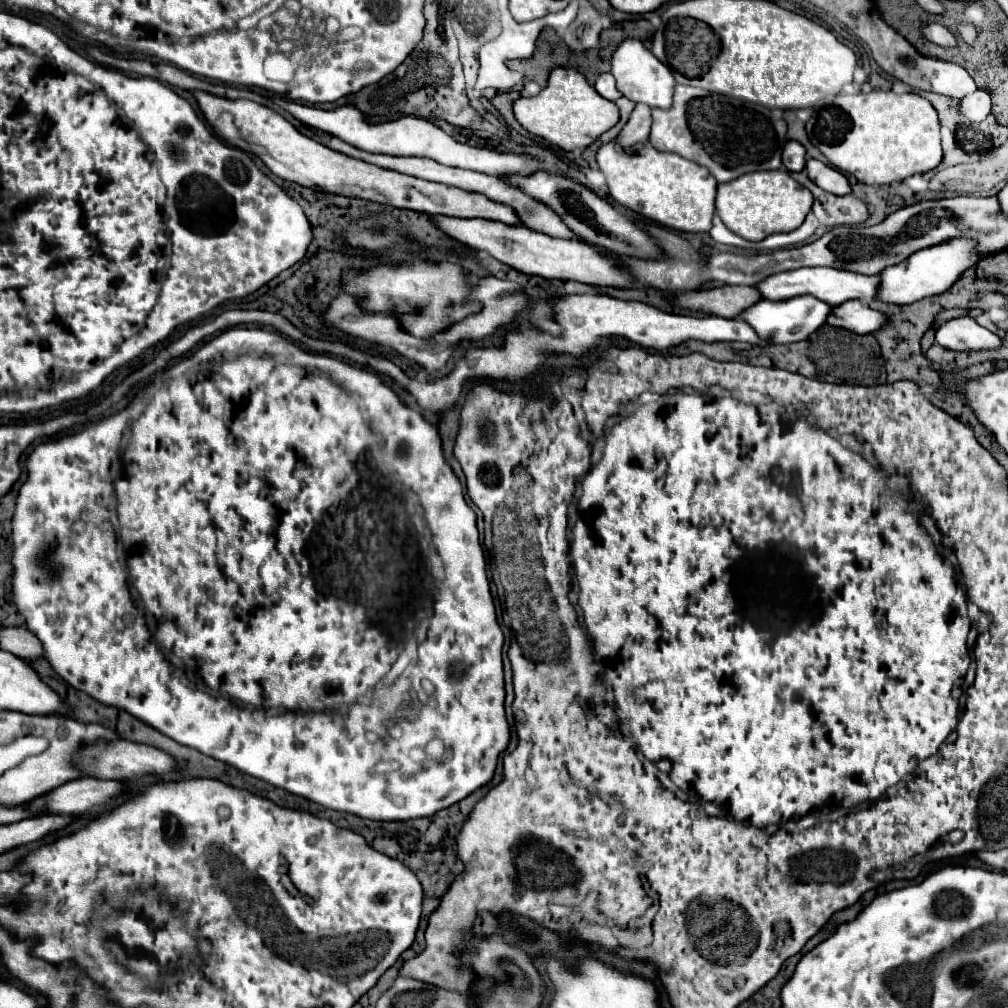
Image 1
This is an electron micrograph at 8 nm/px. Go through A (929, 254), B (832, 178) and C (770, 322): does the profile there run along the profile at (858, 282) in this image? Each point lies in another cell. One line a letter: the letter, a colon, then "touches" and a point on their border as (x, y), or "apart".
A: touches (879, 287)
B: apart
C: touches (801, 294)

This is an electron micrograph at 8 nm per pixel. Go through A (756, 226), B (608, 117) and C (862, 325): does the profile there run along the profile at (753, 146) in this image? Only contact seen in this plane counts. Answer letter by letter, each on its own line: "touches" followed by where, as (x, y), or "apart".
A: touches (749, 173)
B: apart
C: apart

